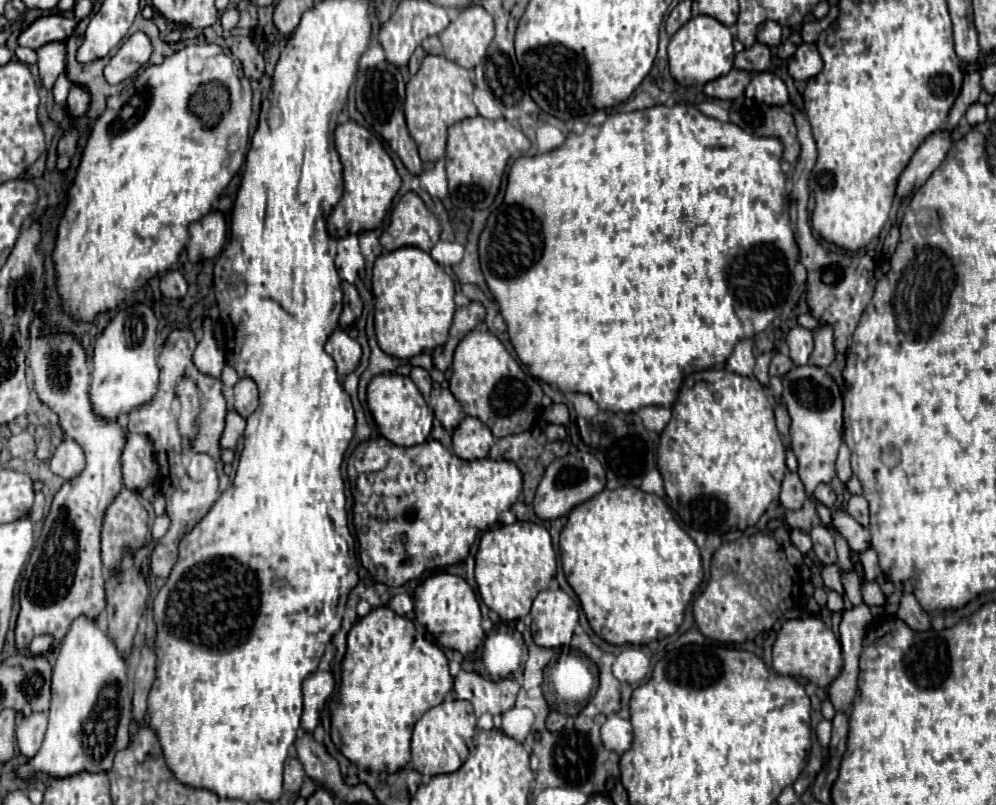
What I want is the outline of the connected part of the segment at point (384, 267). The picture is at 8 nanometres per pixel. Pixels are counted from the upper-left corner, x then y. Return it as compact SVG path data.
M399 248L375 260L375 332L379 348L395 358L407 360L425 350L445 344L455 314L455 284L445 270L419 248Z

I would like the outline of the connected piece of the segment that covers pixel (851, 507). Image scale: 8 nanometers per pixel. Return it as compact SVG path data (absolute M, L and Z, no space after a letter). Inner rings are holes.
M851 496L846 511L853 516L862 526L869 526L869 507L863 496Z

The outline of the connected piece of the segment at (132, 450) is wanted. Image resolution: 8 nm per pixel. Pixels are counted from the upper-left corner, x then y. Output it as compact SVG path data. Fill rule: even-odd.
M127 432L125 446L121 452L121 474L123 484L129 490L143 490L157 478L157 462L153 444L143 434Z

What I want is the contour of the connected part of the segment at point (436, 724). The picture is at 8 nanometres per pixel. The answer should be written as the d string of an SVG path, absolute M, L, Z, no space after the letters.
M449 698L441 702L439 706L431 708L423 714L423 718L413 728L413 740L411 740L411 756L413 766L423 776L437 776L437 774L449 774L459 770L469 755L465 740L472 740L475 734L477 718L473 714L473 706L467 700L455 700Z

